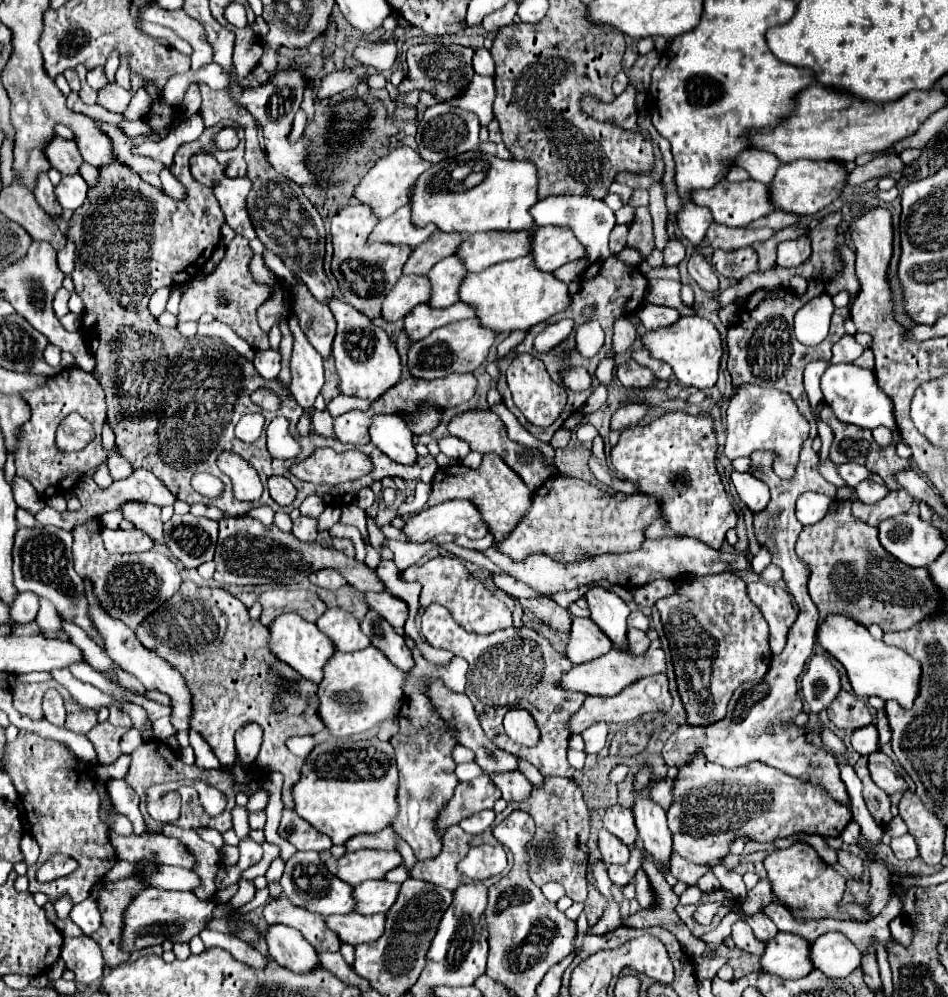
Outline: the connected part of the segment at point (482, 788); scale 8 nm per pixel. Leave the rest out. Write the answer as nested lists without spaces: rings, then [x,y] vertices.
[[[480,776],[470,782],[460,782],[448,806],[440,812],[438,818],[440,834],[444,834],[450,824],[458,824],[462,818],[470,814],[476,814],[484,808],[492,808],[494,800],[498,798],[500,798],[500,790],[492,784],[488,776]]]

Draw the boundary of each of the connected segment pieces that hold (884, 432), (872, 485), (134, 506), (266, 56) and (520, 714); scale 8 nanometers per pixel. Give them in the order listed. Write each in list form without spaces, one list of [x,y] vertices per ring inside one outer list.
[[[874,428],[872,434],[874,434],[874,440],[880,444],[882,450],[892,446],[892,432],[888,428]]]
[[[862,480],[856,486],[856,496],[864,502],[864,504],[876,504],[886,496],[888,488],[878,484],[878,482],[870,482],[870,480]]]
[[[126,502],[122,504],[122,514],[126,520],[130,520],[132,524],[136,524],[138,530],[146,532],[152,540],[158,540],[164,544],[162,540],[162,520],[160,520],[160,506],[154,506],[154,504],[138,504],[138,502]]]
[[[264,46],[264,54],[260,58],[260,66],[264,66],[264,70],[268,74],[272,74],[276,70],[276,52],[270,46]]]
[[[512,708],[504,716],[504,730],[516,744],[522,746],[534,746],[540,740],[540,728],[534,716],[522,708]]]

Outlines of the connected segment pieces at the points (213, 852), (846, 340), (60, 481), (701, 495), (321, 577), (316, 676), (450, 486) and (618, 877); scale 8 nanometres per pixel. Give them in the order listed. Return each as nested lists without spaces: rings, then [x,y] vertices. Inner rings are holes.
[[[166,824],[162,828],[162,834],[178,838],[180,842],[184,842],[196,854],[198,862],[196,862],[196,870],[194,872],[202,878],[202,888],[196,888],[194,894],[198,898],[204,898],[204,900],[212,898],[214,892],[216,892],[214,876],[216,876],[218,866],[220,866],[220,854],[218,854],[218,850],[212,844],[204,842],[194,830],[180,830],[174,824]]]
[[[844,334],[834,346],[832,346],[832,364],[840,362],[854,362],[860,356],[860,344],[854,340],[854,336]]]
[[[66,368],[58,376],[50,378],[42,388],[32,392],[22,392],[22,398],[32,408],[32,418],[20,430],[20,442],[14,452],[16,460],[16,476],[30,480],[30,484],[38,490],[40,496],[54,496],[60,492],[68,492],[74,484],[88,472],[102,464],[106,458],[102,454],[102,420],[106,420],[106,402],[104,392],[98,386],[98,380],[80,370],[80,368]],[[68,412],[76,412],[84,416],[90,424],[94,424],[96,438],[87,447],[78,452],[62,453],[54,444],[54,428],[58,428],[60,418],[66,418]]]
[[[674,410],[654,418],[646,426],[624,428],[610,458],[624,480],[636,484],[640,494],[650,494],[660,502],[666,528],[678,536],[690,536],[720,550],[726,530],[736,528],[738,514],[716,470],[716,450],[718,438],[710,412],[688,414]]]
[[[322,568],[322,572],[312,572],[310,582],[316,586],[322,586],[326,590],[338,590],[346,584],[346,580],[340,576],[340,572],[334,572],[332,568]]]
[[[282,614],[274,620],[274,624],[270,626],[270,650],[288,666],[292,666],[296,672],[300,672],[304,678],[312,680],[312,682],[322,682],[322,672],[326,666],[326,660],[330,660],[330,656],[336,654],[334,650],[334,642],[330,642],[330,638],[326,638],[316,624],[304,620],[298,614]]]
[[[484,454],[480,468],[466,468],[462,464],[452,464],[446,468],[440,468],[432,480],[432,492],[428,498],[428,506],[436,506],[444,500],[450,498],[462,498],[462,500],[472,500],[484,522],[488,524],[490,532],[494,534],[494,542],[502,540],[502,536],[508,536],[508,532],[522,520],[530,506],[530,496],[532,492],[522,484],[522,478],[498,456]]]
[[[632,846],[632,858],[630,858],[628,864],[624,864],[624,866],[616,866],[616,864],[614,866],[608,866],[608,876],[610,876],[612,884],[626,886],[626,884],[634,882],[634,874],[640,868],[642,854],[646,854],[646,850],[638,850],[638,848]]]

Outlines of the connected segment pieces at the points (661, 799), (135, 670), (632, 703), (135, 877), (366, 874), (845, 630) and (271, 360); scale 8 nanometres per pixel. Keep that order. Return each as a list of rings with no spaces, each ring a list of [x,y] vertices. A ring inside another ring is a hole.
[[[666,776],[666,778],[660,778],[656,780],[652,786],[650,786],[650,798],[660,804],[662,808],[668,808],[672,802],[672,780]]]
[[[84,578],[84,594],[88,600],[88,612],[90,612],[90,622],[94,624],[94,628],[98,628],[98,634],[102,636],[104,642],[104,652],[108,654],[108,658],[124,672],[136,676],[148,690],[158,690],[164,692],[172,698],[172,726],[176,730],[188,730],[188,718],[190,718],[190,692],[184,684],[184,678],[180,676],[178,670],[174,670],[166,660],[158,658],[154,652],[150,652],[148,648],[144,648],[134,632],[130,628],[126,628],[126,624],[122,624],[120,620],[114,620],[104,608],[102,604],[98,604],[98,598],[94,596],[94,586],[90,584],[90,580]]]
[[[665,672],[662,674],[654,674],[648,678],[638,680],[636,684],[624,688],[620,694],[616,696],[588,696],[586,702],[582,704],[582,708],[572,716],[570,726],[572,726],[572,734],[580,734],[584,732],[588,726],[596,724],[596,722],[616,722],[616,724],[626,724],[636,720],[642,714],[650,714],[650,712],[668,712],[672,706],[672,696],[668,692],[668,677]]]
[[[138,860],[138,872],[118,880],[104,884],[100,888],[100,898],[98,898],[98,908],[102,914],[102,926],[98,932],[92,934],[92,938],[100,944],[102,956],[106,966],[118,966],[122,962],[128,962],[130,954],[122,950],[120,938],[122,938],[122,924],[124,924],[124,910],[130,904],[130,898],[136,896],[136,892],[142,892],[150,888],[148,880],[142,876],[142,870],[146,866],[154,864],[152,860]]]
[[[358,850],[348,852],[342,858],[330,856],[326,860],[326,868],[350,886],[356,886],[366,880],[380,880],[388,870],[400,864],[402,864],[400,852],[380,852],[380,850]]]
[[[838,614],[828,616],[820,624],[816,636],[824,650],[828,650],[836,660],[842,662],[856,696],[878,696],[882,700],[896,700],[906,710],[914,706],[914,700],[918,698],[922,666],[902,648],[888,646],[882,640],[874,640],[862,624],[856,624],[852,618]]]
[[[268,348],[266,352],[256,352],[254,356],[254,366],[258,374],[264,378],[276,378],[282,368],[280,362],[282,362],[280,350],[272,350],[272,348]]]

